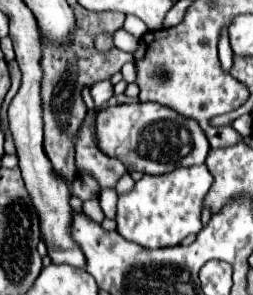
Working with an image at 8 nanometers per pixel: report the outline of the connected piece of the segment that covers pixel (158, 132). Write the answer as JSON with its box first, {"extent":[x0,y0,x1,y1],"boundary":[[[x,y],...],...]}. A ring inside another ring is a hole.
{"extent":[96,102,210,174],"boundary":[[[136,102],[136,104],[118,104],[108,106],[98,112],[96,118],[98,130],[98,148],[110,156],[118,158],[128,172],[142,174],[168,174],[180,166],[196,166],[204,164],[210,144],[206,142],[206,134],[192,118],[182,118],[176,110],[164,108],[156,102]]]}

